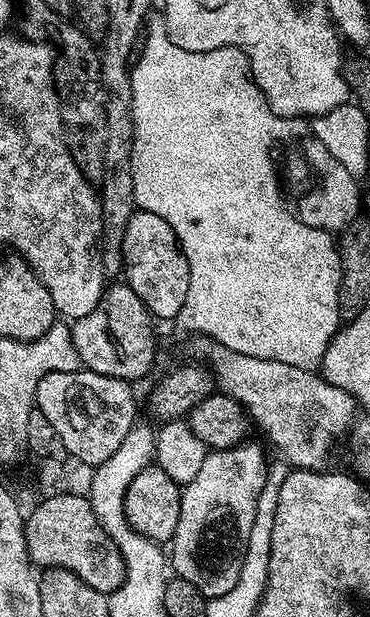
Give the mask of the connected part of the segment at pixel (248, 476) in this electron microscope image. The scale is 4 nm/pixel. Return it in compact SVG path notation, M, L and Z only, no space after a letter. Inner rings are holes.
M245 441L238 447L231 447L225 451L209 450L202 461L202 469L198 469L198 473L194 476L194 481L183 484L180 493L180 516L178 517L178 529L170 540L170 548L172 547L172 555L170 551L170 559L176 563L181 563L184 568L178 571L179 578L190 581L192 585L197 587L204 594L205 600L218 598L224 593L228 593L230 589L238 582L240 567L243 565L244 555L247 553L247 542L250 541L251 529L254 526L255 514L258 510L259 494L262 493L263 486L266 485L267 471L269 460L264 460L264 451L256 443Z

